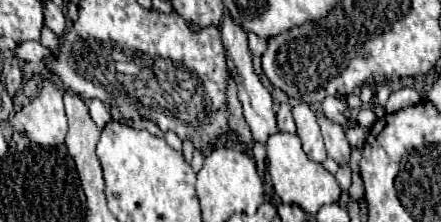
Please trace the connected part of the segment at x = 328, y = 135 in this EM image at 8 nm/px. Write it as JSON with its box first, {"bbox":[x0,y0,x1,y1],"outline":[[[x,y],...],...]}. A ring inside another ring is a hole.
{"bbox":[315,111,349,165],"outline":[[[315,111],[317,119],[319,119],[319,127],[321,133],[325,137],[325,147],[327,147],[327,155],[331,159],[335,159],[339,165],[349,163],[349,143],[345,139],[345,131],[341,129],[341,125],[329,121],[321,111]]]}

